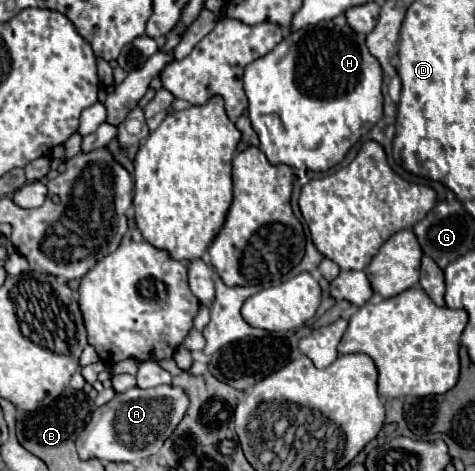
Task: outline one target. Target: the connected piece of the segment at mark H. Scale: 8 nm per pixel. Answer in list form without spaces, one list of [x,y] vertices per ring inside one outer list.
[[[333,21],[285,33],[283,41],[271,53],[253,61],[245,69],[243,83],[249,99],[251,125],[259,135],[261,151],[271,165],[285,163],[289,167],[299,167],[299,163],[303,163],[311,171],[327,171],[341,163],[361,135],[383,117],[383,71],[379,61],[369,53],[363,35],[355,33],[349,25],[339,27]]]

